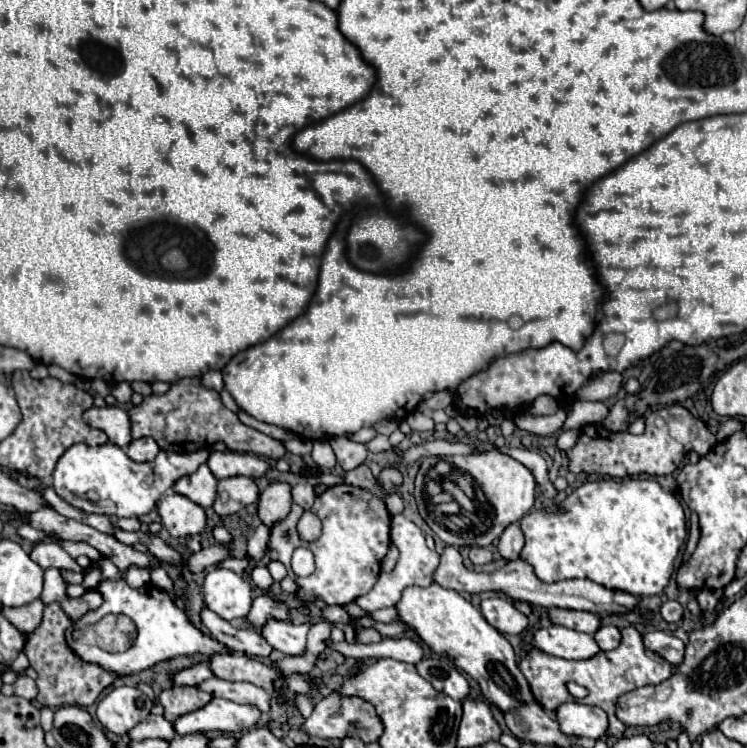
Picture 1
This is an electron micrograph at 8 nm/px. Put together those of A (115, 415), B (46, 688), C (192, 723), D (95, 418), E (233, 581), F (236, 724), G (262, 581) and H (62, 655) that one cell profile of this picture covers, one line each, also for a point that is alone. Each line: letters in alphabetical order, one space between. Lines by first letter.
A D
B H
C F
E
G

